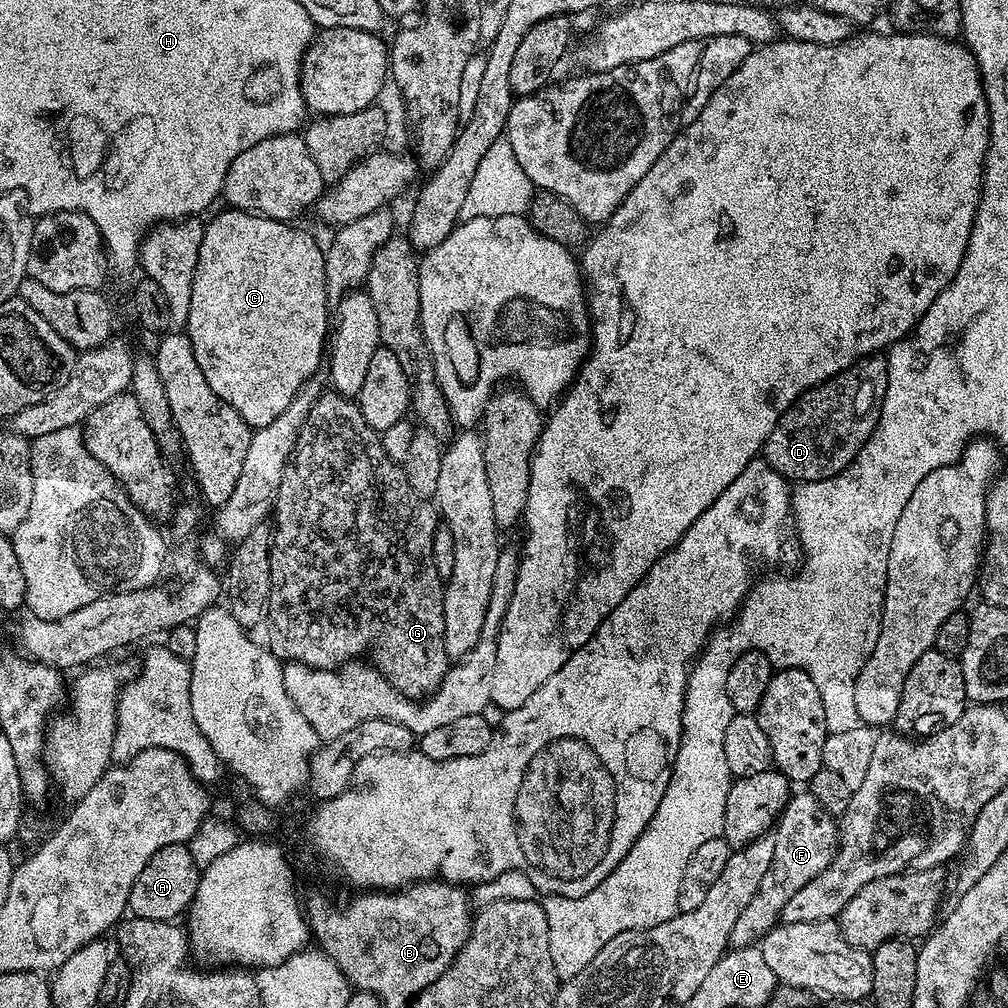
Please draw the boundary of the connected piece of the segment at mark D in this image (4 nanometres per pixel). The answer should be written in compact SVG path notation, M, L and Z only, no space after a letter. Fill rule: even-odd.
M887 359L859 361L823 385L811 398L805 399L790 418L783 421L782 427L773 432L765 444L763 459L769 468L789 482L829 480L835 473L844 471L872 437L887 392Z

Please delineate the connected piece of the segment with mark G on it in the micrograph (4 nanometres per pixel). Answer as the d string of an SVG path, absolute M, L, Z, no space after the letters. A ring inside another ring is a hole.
M329 391L329 396L322 397L311 407L302 434L310 442L309 455L306 461L295 459L287 469L274 509L276 524L272 528L272 550L270 554L270 594L268 595L268 610L266 613L266 629L268 628L267 647L281 662L305 664L308 668L339 668L353 663L363 652L376 648L374 666L398 689L407 700L417 702L429 697L444 680L444 675L450 667L450 658L444 645L444 589L445 581L440 579L438 570L434 570L434 534L438 527L438 512L432 508L425 497L414 494L410 482L404 476L403 467L397 461L391 460L382 442L381 433L375 432L362 418L362 410L355 399Z

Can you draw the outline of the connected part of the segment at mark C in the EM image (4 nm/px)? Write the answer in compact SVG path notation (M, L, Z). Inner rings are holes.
M227 210L216 216L204 229L204 241L200 247L200 267L196 270L196 281L192 291L192 305L186 325L186 335L192 344L194 358L198 358L198 366L202 374L206 374L206 382L210 382L210 390L222 398L247 422L249 428L260 429L274 422L283 414L288 406L301 395L300 387L320 368L320 359L324 356L324 339L328 336L328 292L330 285L327 276L325 249L308 232L300 228L292 228L291 223L283 220L271 220L265 216L255 216L252 212Z

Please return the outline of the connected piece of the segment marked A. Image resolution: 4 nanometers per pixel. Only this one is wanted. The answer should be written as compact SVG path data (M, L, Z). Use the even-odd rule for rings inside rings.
M187 844L162 846L142 866L142 874L134 878L134 886L128 895L128 912L138 920L175 921L175 916L183 917L196 893L196 883L200 880L201 869L196 864Z

